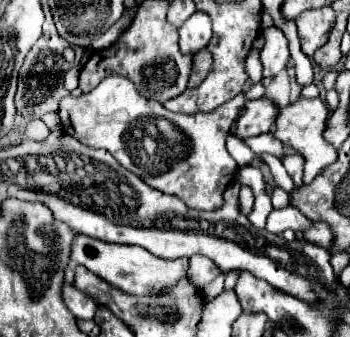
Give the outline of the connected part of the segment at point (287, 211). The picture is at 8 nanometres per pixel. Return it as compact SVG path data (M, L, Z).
M284 206L284 208L272 208L272 212L268 214L266 230L274 232L274 234L282 234L286 228L304 232L308 228L308 224L312 224L312 222L298 208Z

